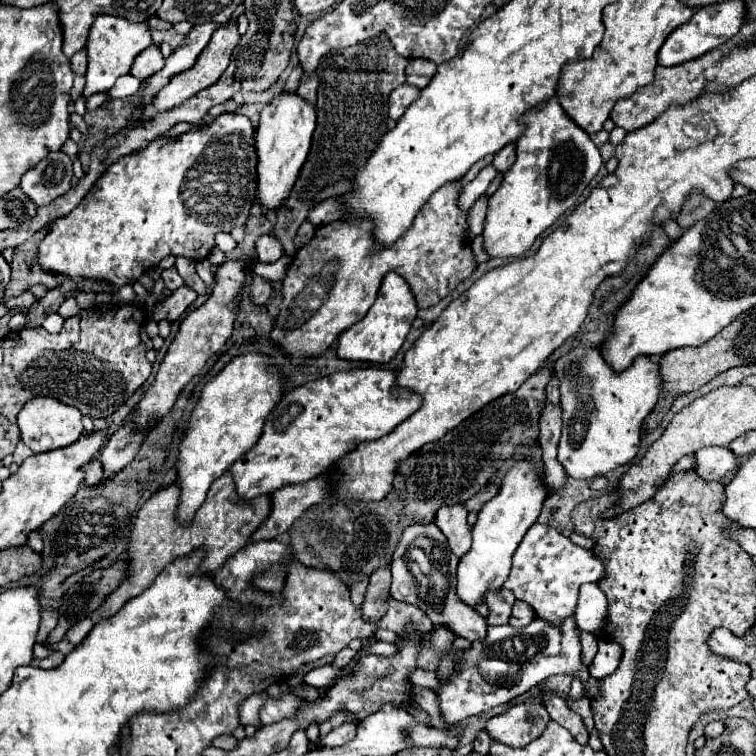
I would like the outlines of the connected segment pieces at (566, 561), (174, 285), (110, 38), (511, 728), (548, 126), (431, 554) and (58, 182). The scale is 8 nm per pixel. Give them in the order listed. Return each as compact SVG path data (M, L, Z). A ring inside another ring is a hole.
M534 523L526 531L522 543L518 545L512 557L512 571L504 587L510 589L516 595L516 599L532 605L542 621L560 629L562 621L566 617L572 617L576 611L580 585L588 581L596 583L602 577L604 577L604 567L596 557L592 557L588 549L574 545L568 537L564 537L560 531L556 531L550 525ZM532 545L550 545L550 547L546 547L540 555L532 559Z
M170 267L170 269L162 271L162 279L166 283L166 289L170 289L170 291L176 291L178 287L184 285L184 279L178 275L178 269L176 267Z
M98 15L90 27L88 45L86 45L88 71L86 71L84 97L90 97L92 93L98 93L98 91L108 91L120 75L126 75L130 71L136 55L150 45L152 45L152 37L146 23L134 23L134 21L128 21L126 17Z
M520 701L506 713L488 719L486 731L492 739L502 741L510 747L524 747L544 733L548 721L550 715L542 703Z
M558 95L530 109L520 123L524 125L524 133L516 141L516 161L506 171L500 189L488 199L482 235L484 247L492 257L524 255L540 233L576 207L582 191L602 167L598 147L582 127L570 121Z
M430 523L430 525L410 525L404 529L402 539L392 555L392 587L390 593L394 599L418 605L426 611L432 623L438 625L450 625L460 637L468 641L480 641L486 637L486 619L480 617L476 609L468 609L468 605L462 605L458 601L458 595L454 593L456 585L456 565L458 557L450 551L446 537L442 531Z
M54 151L22 175L20 187L36 205L48 205L70 189L70 181L72 159L62 151Z

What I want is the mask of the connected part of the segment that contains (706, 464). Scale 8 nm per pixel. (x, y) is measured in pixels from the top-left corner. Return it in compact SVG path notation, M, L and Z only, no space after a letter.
M706 447L696 453L696 471L706 481L722 481L728 473L738 471L738 457L728 447Z

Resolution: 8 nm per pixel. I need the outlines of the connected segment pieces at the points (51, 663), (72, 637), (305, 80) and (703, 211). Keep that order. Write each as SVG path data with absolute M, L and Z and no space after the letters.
M50 649L50 655L40 661L40 667L42 667L42 669L58 667L58 665L62 663L62 659L64 659L64 653L60 653L60 651L56 651L56 649Z
M84 617L82 621L78 621L78 623L74 623L74 625L70 627L69 631L66 633L66 639L76 646L90 633L92 627L94 627L94 619Z
M314 71L309 76L303 75L298 85L298 95L308 97L308 101L315 104L319 84L317 71Z
M690 193L690 197L686 199L686 203L684 203L684 207L682 207L682 211L680 211L680 215L678 215L676 221L678 221L678 225L680 225L682 229L688 229L688 227L692 227L696 221L700 221L700 219L704 219L708 213L712 213L714 207L716 207L714 201L702 197L702 195L698 195L698 193Z

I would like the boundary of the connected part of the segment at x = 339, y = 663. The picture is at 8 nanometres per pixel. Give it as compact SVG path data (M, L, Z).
M346 647L346 649L342 649L342 651L340 651L340 653L334 657L332 665L334 665L336 669L346 669L346 667L352 663L352 659L354 659L356 654L356 651L348 649L348 647Z

